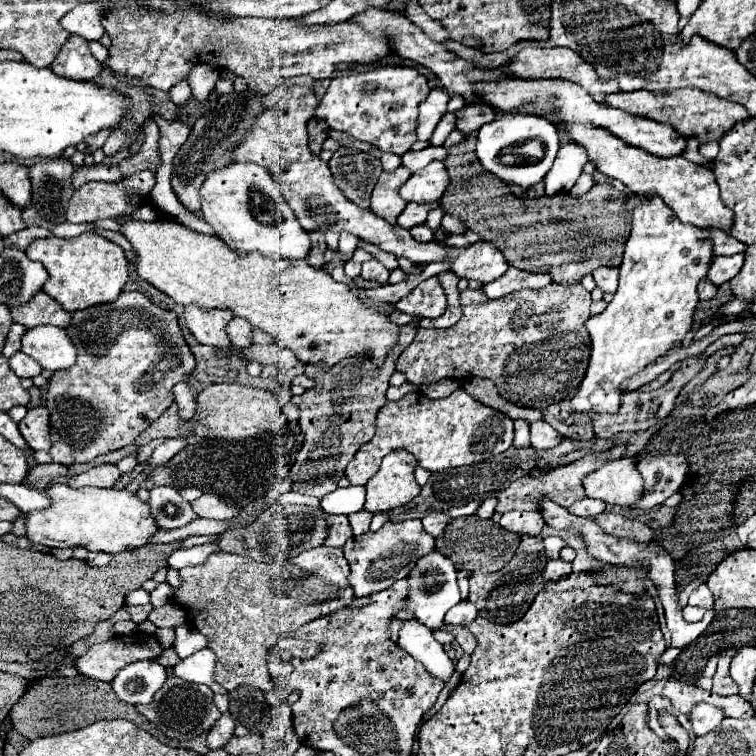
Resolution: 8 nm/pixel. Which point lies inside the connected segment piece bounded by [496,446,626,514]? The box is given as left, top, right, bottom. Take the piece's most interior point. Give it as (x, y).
(564, 485)

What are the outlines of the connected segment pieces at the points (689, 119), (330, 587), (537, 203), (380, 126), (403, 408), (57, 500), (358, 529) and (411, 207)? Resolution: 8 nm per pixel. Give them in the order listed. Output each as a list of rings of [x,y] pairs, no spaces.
[[[686,88],[686,90],[674,90],[674,92],[666,92],[666,94],[656,94],[656,92],[648,92],[648,90],[638,90],[638,92],[618,92],[606,98],[608,106],[626,110],[628,114],[636,114],[636,116],[644,116],[656,122],[664,122],[670,124],[678,134],[688,136],[688,138],[696,138],[700,144],[714,140],[718,142],[734,124],[748,120],[748,112],[742,104],[718,98],[714,94],[706,94],[700,88]]]
[[[318,546],[308,552],[290,558],[284,564],[258,564],[246,556],[216,552],[204,564],[194,568],[182,568],[180,588],[172,588],[174,602],[178,602],[192,618],[194,628],[210,640],[210,650],[216,654],[214,680],[226,690],[238,686],[252,686],[266,694],[270,704],[278,704],[278,694],[272,688],[272,678],[268,666],[264,664],[264,650],[276,646],[280,634],[290,632],[318,616],[330,614],[342,606],[348,606],[355,598],[354,591],[348,583],[350,569],[342,548]]]
[[[452,148],[444,164],[450,172],[450,186],[440,200],[446,214],[460,218],[466,228],[480,234],[482,240],[492,242],[504,254],[508,264],[554,254],[554,268],[542,268],[542,272],[548,272],[554,282],[560,282],[564,286],[576,284],[578,278],[590,274],[598,266],[618,264],[616,258],[620,256],[610,256],[608,250],[612,250],[614,244],[624,244],[628,240],[632,210],[644,200],[636,194],[618,192],[608,184],[596,184],[586,196],[576,200],[566,194],[520,200],[504,182],[500,182],[490,172],[486,174],[478,160],[464,166],[464,148]]]
[[[376,66],[366,72],[344,72],[330,82],[328,92],[314,110],[332,130],[348,132],[356,140],[368,142],[382,152],[406,154],[416,142],[418,104],[430,94],[428,80],[408,66]]]
[[[462,388],[452,392],[448,398],[430,400],[422,392],[408,394],[398,402],[386,402],[376,418],[376,434],[362,448],[358,448],[354,460],[346,468],[350,484],[366,486],[366,482],[378,472],[380,462],[392,450],[408,450],[418,458],[418,464],[430,472],[442,472],[466,464],[476,464],[506,452],[512,446],[514,422],[472,396]]]
[[[50,484],[48,494],[52,506],[26,514],[28,540],[44,544],[48,548],[76,548],[82,546],[90,552],[118,554],[136,550],[150,544],[150,538],[158,532],[150,504],[142,502],[136,494],[116,488],[70,488],[68,484]]]
[[[360,510],[358,514],[350,514],[350,526],[352,526],[352,532],[354,534],[362,534],[362,532],[368,532],[370,530],[370,522],[372,522],[372,516],[370,512],[366,510]]]
[[[410,202],[408,206],[406,206],[406,210],[398,216],[398,224],[402,226],[402,228],[406,228],[406,230],[410,230],[410,228],[414,228],[414,226],[418,226],[418,224],[424,224],[426,222],[426,214],[432,210],[432,208],[436,208],[438,204],[414,204],[414,202]]]

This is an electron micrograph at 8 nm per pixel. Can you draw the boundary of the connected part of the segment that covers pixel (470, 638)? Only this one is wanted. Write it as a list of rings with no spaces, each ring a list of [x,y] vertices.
[[[444,624],[443,631],[447,631],[454,635],[455,641],[462,647],[465,653],[471,655],[474,651],[477,641],[472,633],[464,626],[454,626],[452,624]]]

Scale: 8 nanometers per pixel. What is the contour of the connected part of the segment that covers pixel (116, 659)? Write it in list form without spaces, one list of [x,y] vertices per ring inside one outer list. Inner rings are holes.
[[[126,634],[112,640],[94,644],[76,660],[76,668],[82,676],[112,682],[120,668],[136,660],[152,660],[162,654],[162,646],[156,636],[150,634]]]

